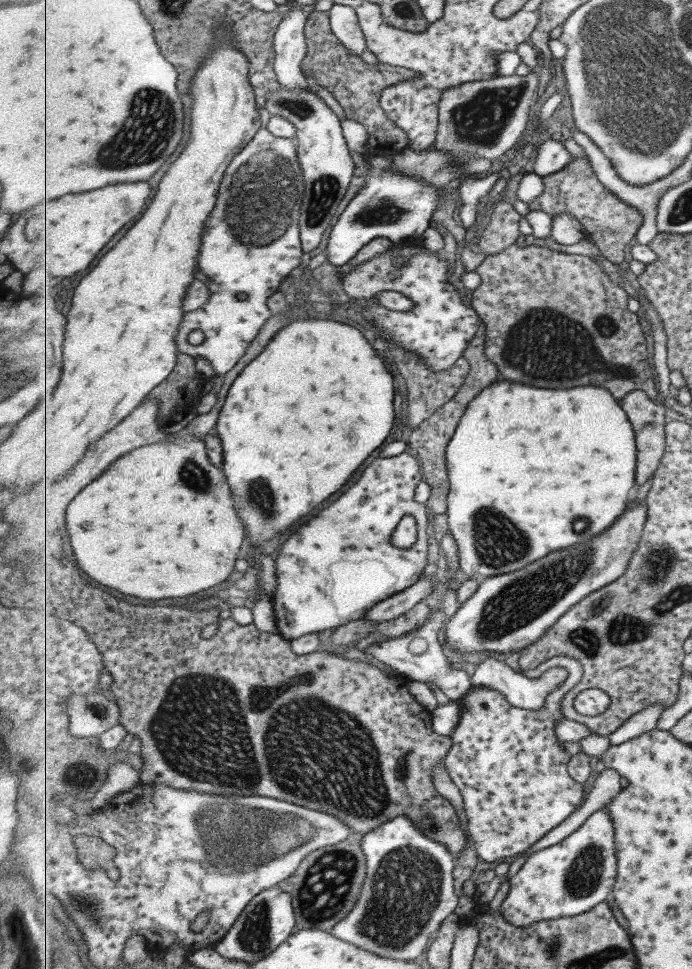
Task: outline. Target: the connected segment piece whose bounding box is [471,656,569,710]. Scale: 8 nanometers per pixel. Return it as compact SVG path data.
M484 656L476 658L476 668L471 676L475 687L486 686L502 692L506 699L513 705L527 710L542 709L545 706L547 697L553 694L554 690L559 688L569 676L569 670L563 667L550 668L539 678L527 678L520 672L513 671L513 668L504 664L503 661Z

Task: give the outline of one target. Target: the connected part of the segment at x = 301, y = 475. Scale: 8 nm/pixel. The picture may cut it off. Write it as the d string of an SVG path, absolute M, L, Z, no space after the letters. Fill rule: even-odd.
M307 319L293 320L285 324L269 341L269 346L265 348L263 354L258 354L244 369L230 386L228 393L224 399L224 405L217 419L216 432L221 439L223 445L224 463L221 468L225 470L227 480L231 482L231 490L235 490L235 506L239 506L239 514L243 514L243 524L247 526L247 536L251 544L256 546L252 553L248 553L248 568L244 575L236 580L233 584L237 589L243 590L248 596L254 596L256 603L252 606L254 614L254 625L258 626L263 632L279 632L277 619L275 616L274 602L271 596L265 592L259 592L259 570L253 566L258 560L263 569L262 559L264 552L262 551L267 542L271 538L275 538L277 534L289 530L293 524L297 524L299 520L303 520L305 516L309 516L313 510L317 510L325 500L329 500L333 494L337 494L339 490L344 491L351 483L349 480L355 476L355 472L367 462L367 458L391 436L391 430L395 426L395 386L393 386L393 376L389 374L383 358L377 354L377 349L371 346L371 342L361 334L361 330L347 323L341 323L328 319Z

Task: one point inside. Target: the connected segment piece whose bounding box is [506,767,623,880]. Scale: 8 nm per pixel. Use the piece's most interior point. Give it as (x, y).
(607, 785)

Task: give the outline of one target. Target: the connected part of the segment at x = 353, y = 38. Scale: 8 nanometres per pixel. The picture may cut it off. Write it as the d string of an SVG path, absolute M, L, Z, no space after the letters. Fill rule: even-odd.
M334 3L328 13L330 14L331 30L334 31L335 36L356 58L361 56L361 52L365 48L368 49L368 44L355 8Z

